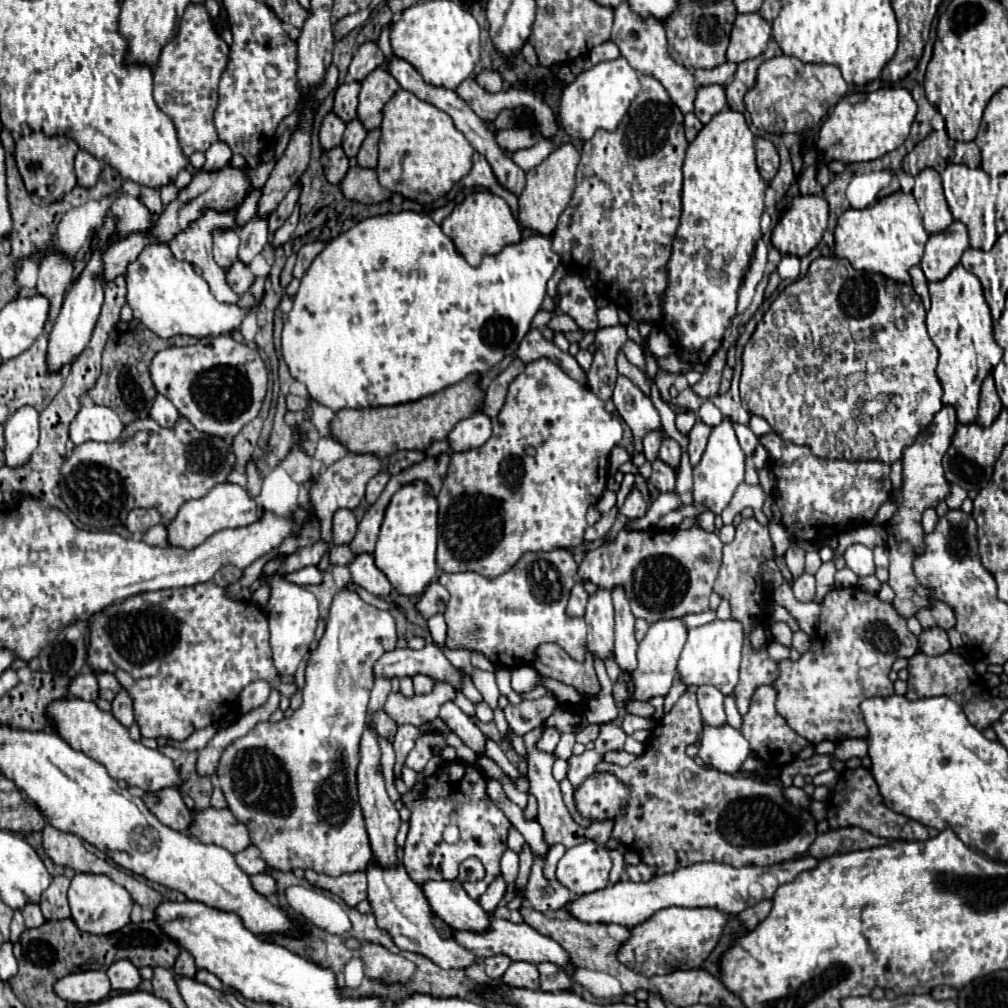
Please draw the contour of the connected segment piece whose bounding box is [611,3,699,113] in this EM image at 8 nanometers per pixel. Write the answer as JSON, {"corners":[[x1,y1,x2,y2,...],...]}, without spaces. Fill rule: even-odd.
{"corners":[[621,3,615,9,615,21,613,21,613,31,611,31,611,41,615,41,615,45,619,45,621,57,625,57,629,61,629,65,641,73,653,75,655,79,661,81,661,85,667,89,669,97,673,99,673,103,683,111,689,113,693,111,693,101,697,95,697,83,693,79,693,73,679,65,671,55,669,55,669,43,665,37,665,27,655,21,653,17,649,19,639,19,627,3]]}

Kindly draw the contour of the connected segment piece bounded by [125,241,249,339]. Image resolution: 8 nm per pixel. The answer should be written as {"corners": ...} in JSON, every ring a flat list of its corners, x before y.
{"corners":[[161,241,143,247,143,253,139,253,139,257,127,265,125,281,127,303,133,309,133,317,163,339,169,339,173,335,193,335,201,339,209,335,231,333,249,313,239,305,219,303,209,291,207,281,193,271,193,265,175,259,167,243]]}

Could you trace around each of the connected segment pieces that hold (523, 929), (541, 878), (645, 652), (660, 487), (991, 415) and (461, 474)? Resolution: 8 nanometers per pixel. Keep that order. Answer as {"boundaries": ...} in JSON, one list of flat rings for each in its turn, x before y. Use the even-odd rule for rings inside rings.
{"boundaries":[[[433,915,433,925,435,929,439,929,439,935,441,937,451,937,455,941,459,941,459,945,463,945,467,951,471,951,477,959,485,959,485,957,491,957,491,955,507,955,511,957,513,961,529,961,529,963,541,963,541,961,551,961,551,963,557,963,559,967,563,967,565,971,571,969,571,963,569,963,569,955,561,949,561,945,557,941,553,941,551,937,545,937,541,935,539,931,531,929,527,923,511,923,507,919,499,919,495,915,489,915,491,917,491,929,487,929,487,933,463,933,463,931,457,931,457,929,451,929,451,925,439,921,437,915]],[[535,855,533,867,531,867,531,875,529,875,529,881,525,885,523,895,531,903,531,907,541,911,541,913,563,911,569,905,569,901,573,899,573,895,557,879,551,879,551,881,545,879,543,865,545,865,545,857,543,855]],[[667,619,667,621,657,621,649,627,647,635,639,643,637,649,637,669,633,673,633,685,635,691,631,695,633,701,649,701,653,697,665,697,671,689,673,677,677,673,677,661,683,651,687,639,687,629,681,623,681,619]],[[655,459,651,483,659,493,675,493,675,471,661,459]],[[987,375,983,385,981,385,981,399,979,399,979,417,977,417,977,423,979,425,991,425,995,421,995,417,1001,413,1003,405,1001,405,1001,399,995,391,995,383,993,383,993,377]],[[537,359,533,363,529,363,525,367,525,371,509,385,509,393,505,399,503,409,499,411,495,423,493,423,493,435,489,437,489,441,479,447,479,449,471,449,471,451,463,451,463,453,451,453,451,463,447,469,447,477,443,481,443,489,437,497,439,501,439,547,437,547,437,565,441,571,447,573,459,573,459,571,477,571,483,577,499,577,501,573,505,573,509,567,513,567,519,557,527,551,553,551,557,547,575,547,583,541,583,531,587,529,587,521,585,521,585,513,589,509,589,505,595,505,605,487,607,487,607,457,611,453,611,449,621,441,623,437,623,427,617,415,607,413,605,411,605,403,595,397,595,393,591,393,589,387,579,385,575,379,571,379,567,373,563,373,553,361,549,359],[531,445,535,447,535,457,525,455,525,447]]]}

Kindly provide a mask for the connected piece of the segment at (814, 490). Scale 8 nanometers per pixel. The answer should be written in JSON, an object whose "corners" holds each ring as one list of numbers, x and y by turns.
{"corners":[[777,433,763,435,759,439,769,451,769,469,775,475,773,499,781,511,781,525,791,533,793,539,819,541,821,529,823,539,851,531,865,521,871,523,873,515,889,499,891,493,891,467,883,461,845,461,845,459,821,459,807,447,783,441]]}

